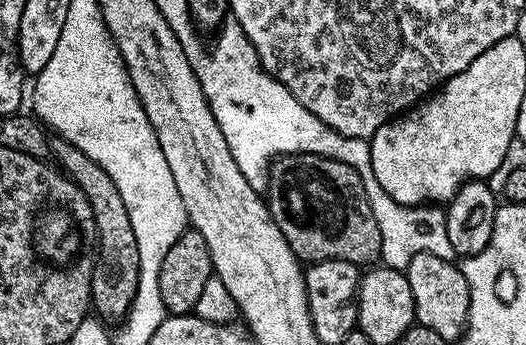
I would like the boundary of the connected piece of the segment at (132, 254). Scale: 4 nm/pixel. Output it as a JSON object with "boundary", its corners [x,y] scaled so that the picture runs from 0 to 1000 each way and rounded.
{"boundary":[[[103,391],[93,409],[93,438],[106,484],[122,499],[139,530],[158,551],[165,586],[173,597],[173,620],[181,632],[181,667],[184,690],[181,699],[181,751],[177,759],[177,791],[173,794],[173,893],[194,930],[228,933],[236,928],[245,904],[249,875],[257,864],[257,841],[264,829],[264,710],[257,704],[257,667],[249,667],[249,629],[241,620],[241,594],[234,588],[234,574],[226,562],[226,548],[219,528],[211,528],[196,481],[184,470],[173,470],[158,435],[135,412],[127,412],[118,394]]]}

